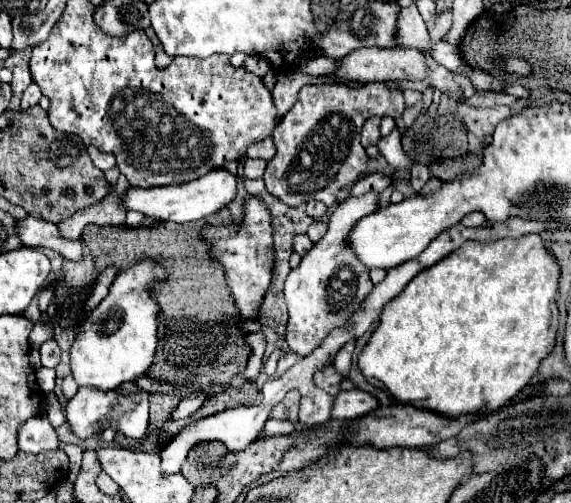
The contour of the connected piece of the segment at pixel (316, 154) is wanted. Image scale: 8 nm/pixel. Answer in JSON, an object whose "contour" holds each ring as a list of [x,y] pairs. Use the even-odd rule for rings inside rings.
{"contour":[[[344,83],[304,85],[294,107],[278,121],[272,139],[276,155],[268,161],[266,189],[290,207],[322,201],[332,207],[338,191],[352,185],[368,173],[368,155],[360,145],[360,129],[372,115],[398,119],[404,111],[402,89],[390,89],[386,83],[362,83],[350,87]]]}

